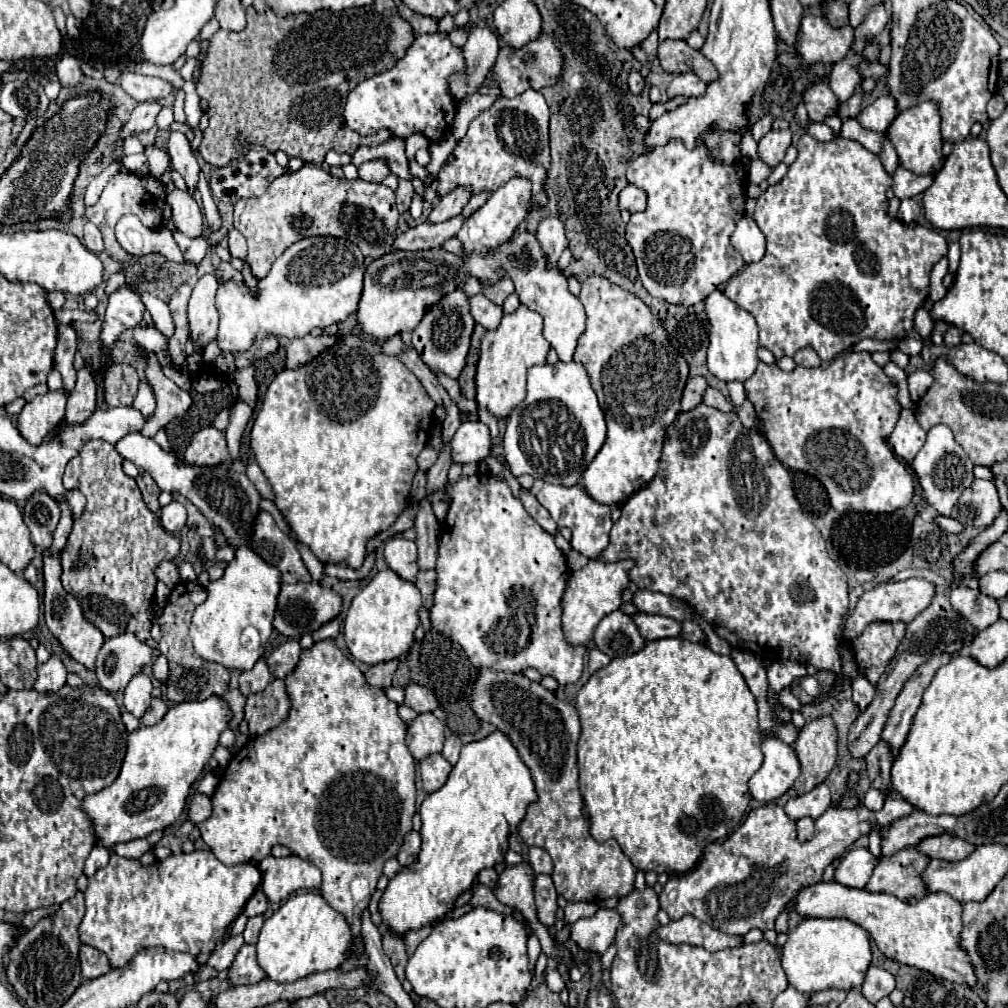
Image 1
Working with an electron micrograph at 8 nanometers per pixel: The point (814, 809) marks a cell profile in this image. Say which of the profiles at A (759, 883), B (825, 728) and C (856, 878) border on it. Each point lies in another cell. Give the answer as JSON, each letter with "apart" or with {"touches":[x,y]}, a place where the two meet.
{"A":{"touches":[787,816]},"B":{"touches":[811,789]},"C":"apart"}

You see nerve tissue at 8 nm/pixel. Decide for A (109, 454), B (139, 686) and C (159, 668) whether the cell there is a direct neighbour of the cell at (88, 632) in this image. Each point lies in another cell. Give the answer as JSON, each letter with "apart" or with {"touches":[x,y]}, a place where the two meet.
{"A":{"touches":[77,600]},"B":"apart","C":"apart"}

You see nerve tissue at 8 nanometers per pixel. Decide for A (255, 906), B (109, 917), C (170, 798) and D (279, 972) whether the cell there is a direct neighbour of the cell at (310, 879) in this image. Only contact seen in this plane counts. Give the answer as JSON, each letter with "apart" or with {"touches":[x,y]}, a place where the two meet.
{"A":{"touches":[264,894]},"B":{"touches":[260,876]},"C":"apart","D":{"touches":[299,892]}}

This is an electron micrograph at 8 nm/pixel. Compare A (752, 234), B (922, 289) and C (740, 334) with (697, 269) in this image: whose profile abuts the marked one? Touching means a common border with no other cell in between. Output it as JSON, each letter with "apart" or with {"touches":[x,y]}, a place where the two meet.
{"A":{"touches":[730,240]},"B":{"touches":[735,273]},"C":{"touches":[709,293]}}

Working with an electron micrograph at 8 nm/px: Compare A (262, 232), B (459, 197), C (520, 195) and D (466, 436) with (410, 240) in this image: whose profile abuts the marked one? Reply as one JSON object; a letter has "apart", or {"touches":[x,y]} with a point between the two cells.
{"A":{"touches":[392,242]},"B":{"touches":[442,221]},"C":{"touches":[462,226]},"D":"apart"}

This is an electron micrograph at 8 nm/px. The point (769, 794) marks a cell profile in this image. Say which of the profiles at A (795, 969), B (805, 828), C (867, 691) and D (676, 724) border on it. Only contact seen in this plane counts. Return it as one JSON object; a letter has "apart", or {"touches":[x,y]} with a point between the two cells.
{"A":"apart","B":"apart","C":"apart","D":{"touches":[756,770]}}

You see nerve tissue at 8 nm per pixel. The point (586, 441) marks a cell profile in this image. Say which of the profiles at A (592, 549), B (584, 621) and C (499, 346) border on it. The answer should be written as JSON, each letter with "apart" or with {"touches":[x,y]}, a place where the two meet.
{"A":{"touches":[556,483]},"B":"apart","C":{"touches":[525,387]}}

